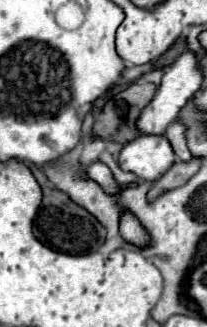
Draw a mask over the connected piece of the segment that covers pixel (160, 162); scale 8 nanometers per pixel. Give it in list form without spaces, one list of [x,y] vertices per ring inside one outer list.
[[[143,133],[129,141],[119,155],[121,169],[135,173],[143,181],[159,179],[173,163],[175,151],[165,135]]]

